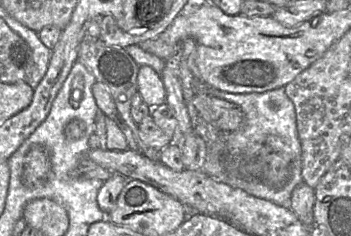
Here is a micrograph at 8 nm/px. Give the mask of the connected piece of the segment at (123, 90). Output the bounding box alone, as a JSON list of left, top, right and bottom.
[78,34,159,161]

